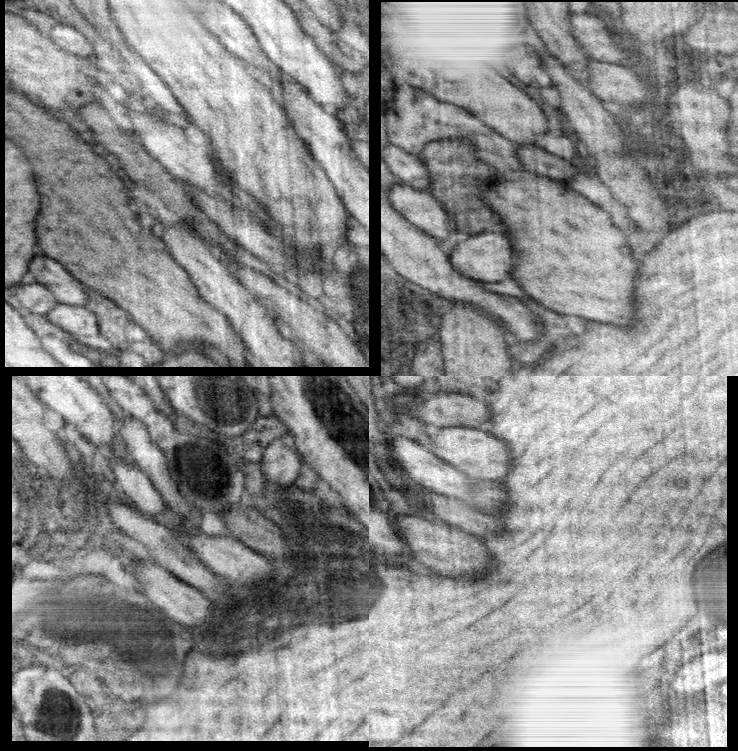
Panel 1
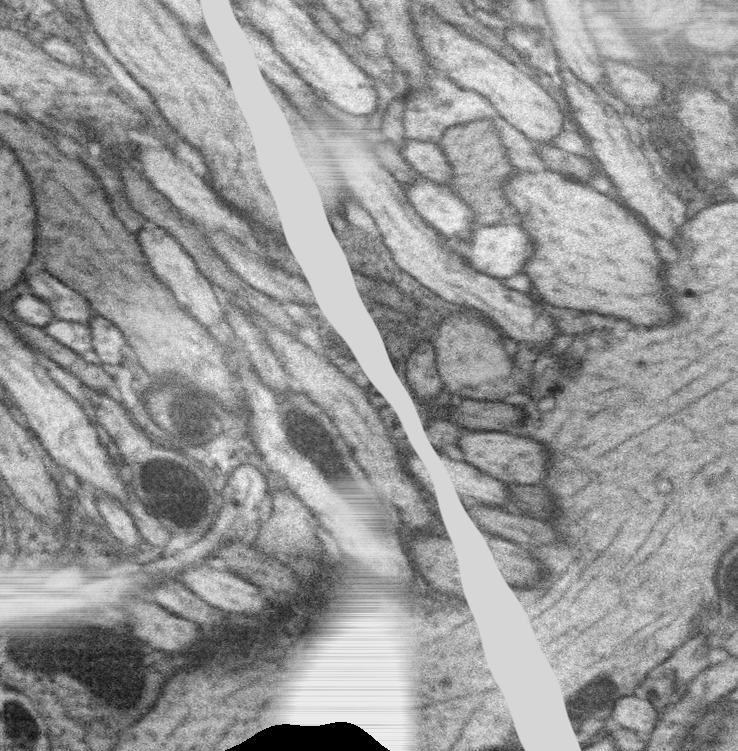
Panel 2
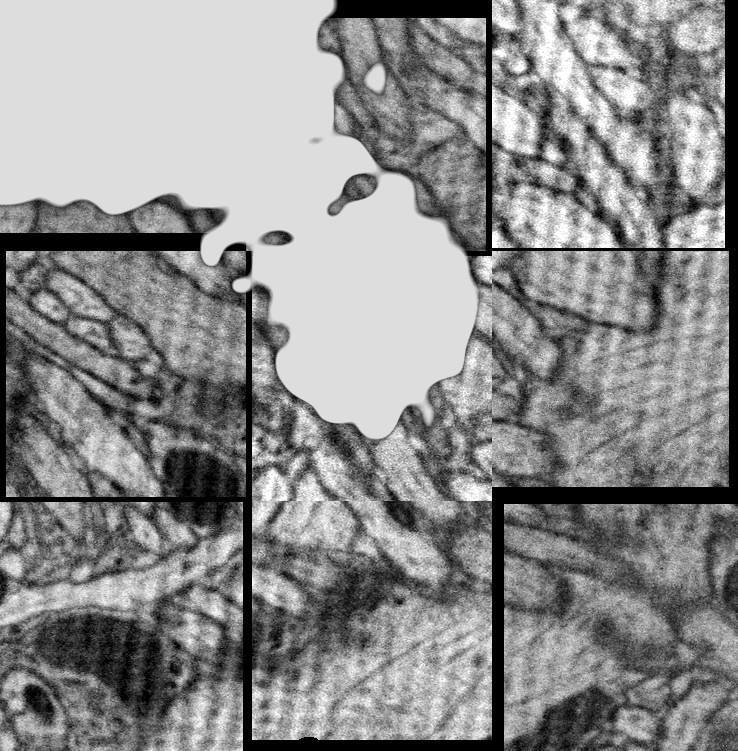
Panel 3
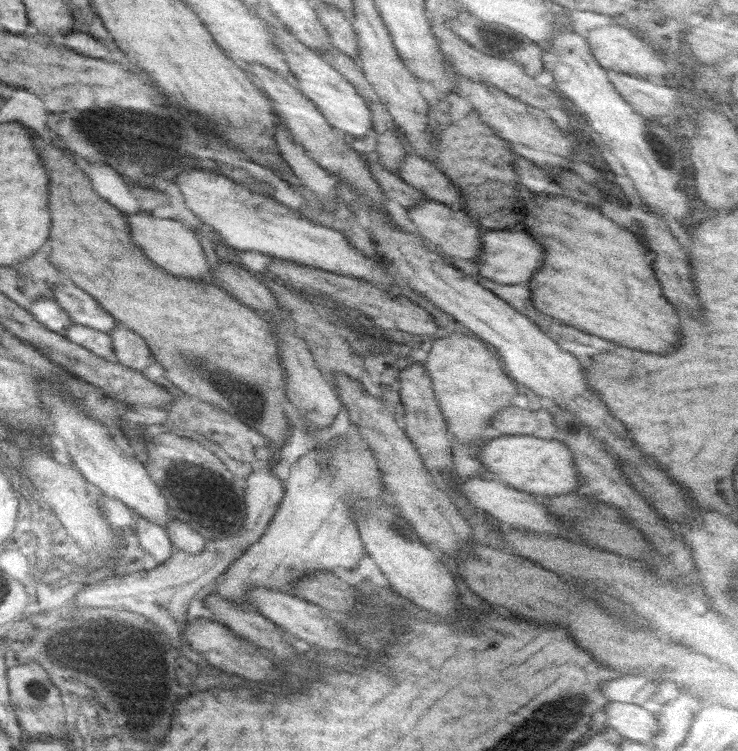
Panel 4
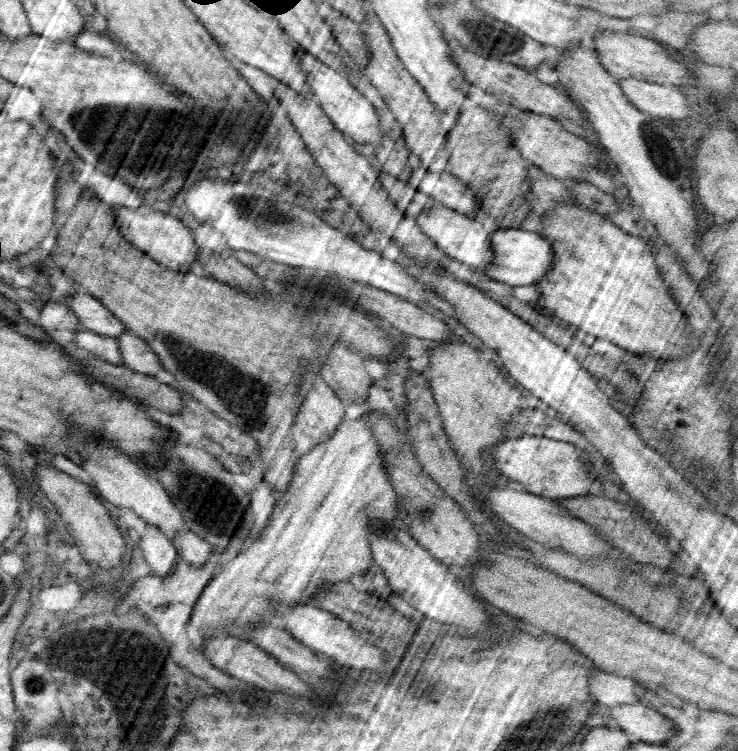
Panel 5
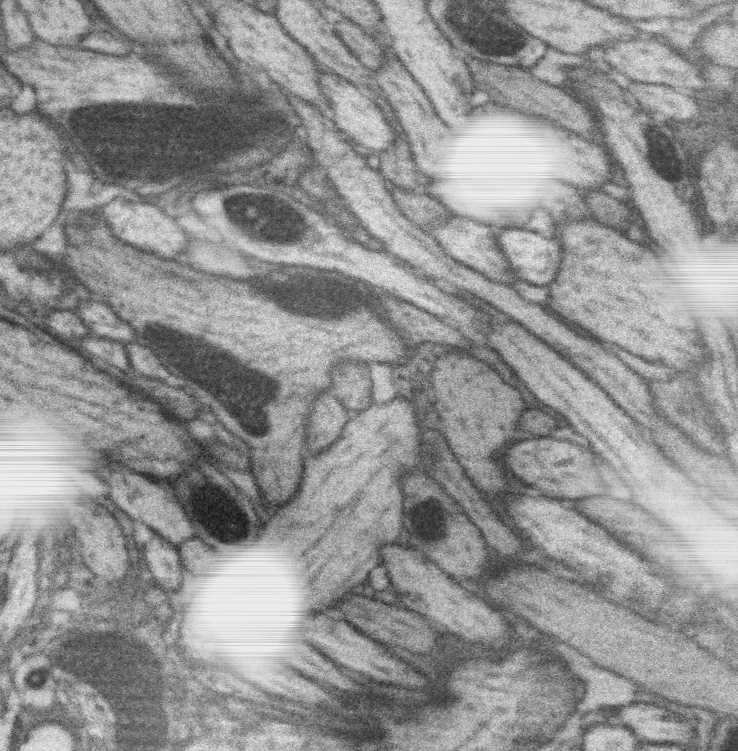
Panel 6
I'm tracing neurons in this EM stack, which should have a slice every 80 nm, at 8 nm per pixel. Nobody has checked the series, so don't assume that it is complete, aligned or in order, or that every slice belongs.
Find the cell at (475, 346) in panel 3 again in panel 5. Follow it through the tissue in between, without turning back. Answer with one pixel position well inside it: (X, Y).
(473, 398)

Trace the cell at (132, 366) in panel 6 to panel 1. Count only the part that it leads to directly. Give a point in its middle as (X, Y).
(111, 319)

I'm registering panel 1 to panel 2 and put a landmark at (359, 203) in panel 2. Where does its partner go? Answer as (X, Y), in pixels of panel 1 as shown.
(345, 202)

